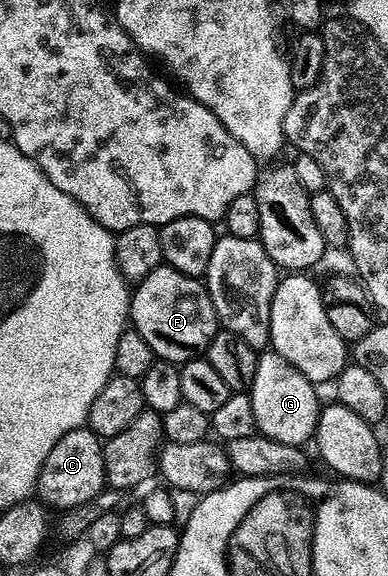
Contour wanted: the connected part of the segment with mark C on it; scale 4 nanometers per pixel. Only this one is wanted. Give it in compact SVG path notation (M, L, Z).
M79 428L60 436L60 440L56 440L56 448L48 452L48 460L44 460L40 468L36 487L37 501L47 507L59 506L59 511L65 512L97 498L107 485L103 445L103 439L88 428Z

